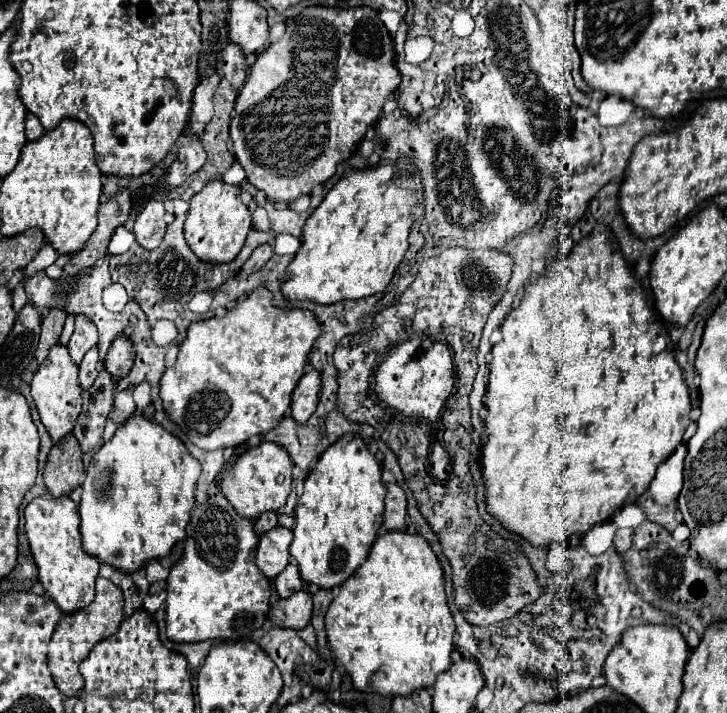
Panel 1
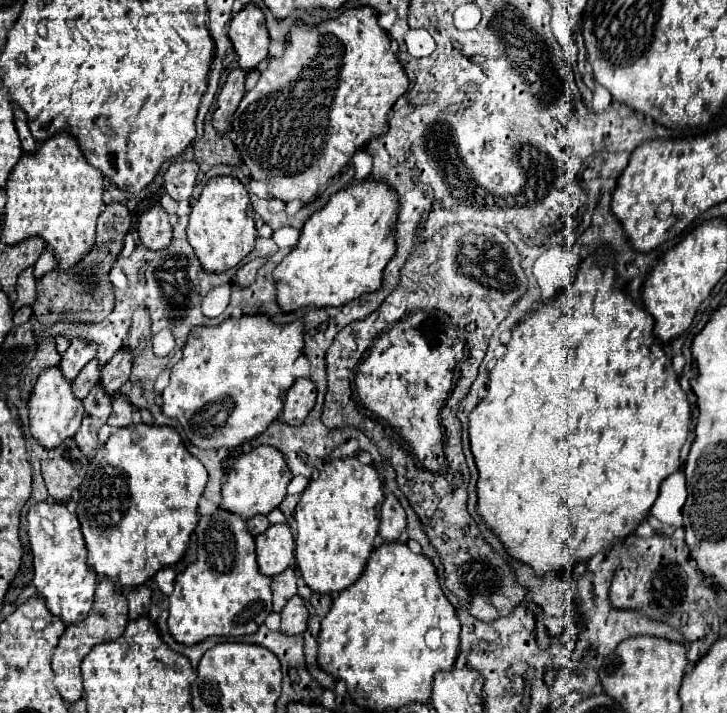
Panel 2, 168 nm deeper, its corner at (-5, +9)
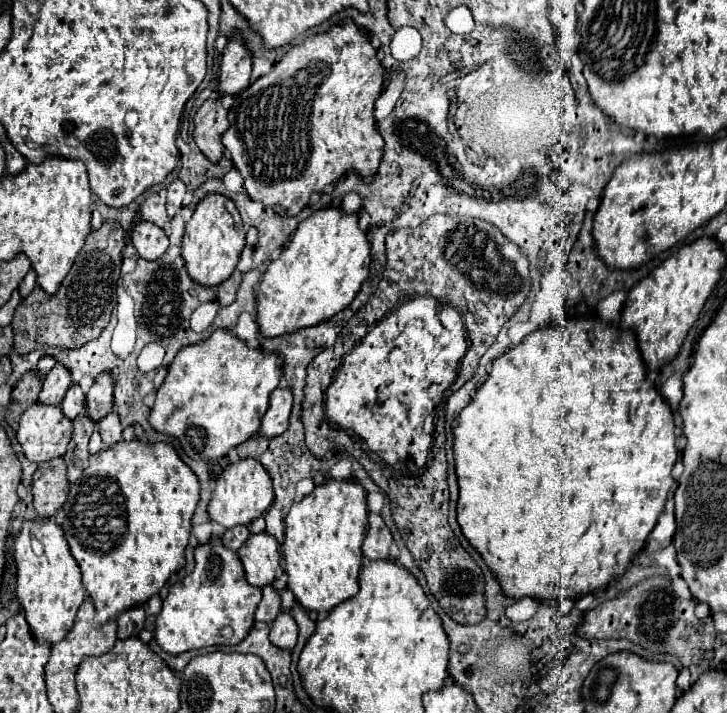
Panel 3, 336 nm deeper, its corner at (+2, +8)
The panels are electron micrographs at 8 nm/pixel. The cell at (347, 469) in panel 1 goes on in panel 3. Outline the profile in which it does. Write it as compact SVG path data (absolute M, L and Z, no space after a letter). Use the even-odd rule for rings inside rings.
M326 479L314 487L302 501L294 503L286 515L286 539L282 543L284 571L288 575L288 589L306 611L330 611L358 591L358 571L362 567L362 541L368 531L366 489L350 479Z

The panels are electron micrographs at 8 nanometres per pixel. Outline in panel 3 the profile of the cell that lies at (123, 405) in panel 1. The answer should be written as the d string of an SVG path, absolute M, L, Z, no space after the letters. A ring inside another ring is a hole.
M110 411L106 415L106 419L98 421L98 431L102 435L104 447L112 447L114 443L118 443L122 439L122 425L120 425L120 417L116 411Z

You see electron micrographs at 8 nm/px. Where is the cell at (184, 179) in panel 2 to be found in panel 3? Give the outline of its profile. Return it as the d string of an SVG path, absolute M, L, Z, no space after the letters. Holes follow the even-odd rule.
M174 179L168 189L166 189L166 209L168 209L168 215L172 217L176 209L182 207L182 199L186 195L186 185L180 181L180 179Z

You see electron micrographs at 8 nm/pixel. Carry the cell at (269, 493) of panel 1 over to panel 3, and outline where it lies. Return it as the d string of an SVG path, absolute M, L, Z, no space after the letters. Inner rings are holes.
M240 459L234 465L228 465L220 479L216 481L216 489L208 503L208 515L212 521L232 529L236 525L250 525L256 517L264 515L268 507L274 503L274 487L272 479L256 459Z

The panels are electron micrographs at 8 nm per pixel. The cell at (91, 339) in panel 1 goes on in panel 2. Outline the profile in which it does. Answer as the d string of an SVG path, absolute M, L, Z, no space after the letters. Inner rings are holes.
M73 340L71 346L67 348L67 352L61 356L61 372L65 374L65 378L69 378L69 382L73 382L79 374L79 370L93 360L97 354L97 346L93 342L83 342L83 340Z

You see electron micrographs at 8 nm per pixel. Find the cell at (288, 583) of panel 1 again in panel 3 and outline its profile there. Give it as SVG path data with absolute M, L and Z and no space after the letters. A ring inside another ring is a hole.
M274 585L262 587L262 603L256 609L256 621L272 621L282 611L282 597Z

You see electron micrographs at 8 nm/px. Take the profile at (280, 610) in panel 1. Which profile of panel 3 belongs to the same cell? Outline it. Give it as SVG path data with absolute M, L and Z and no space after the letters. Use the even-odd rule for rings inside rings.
M280 613L270 627L270 641L280 649L292 649L298 639L298 627L290 613Z

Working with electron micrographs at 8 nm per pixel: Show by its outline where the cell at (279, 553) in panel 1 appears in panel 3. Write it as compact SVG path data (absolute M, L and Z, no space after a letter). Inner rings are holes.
M270 533L250 535L248 541L238 549L240 561L246 571L246 579L254 587L264 587L274 581L276 569L282 565L282 551L276 537Z

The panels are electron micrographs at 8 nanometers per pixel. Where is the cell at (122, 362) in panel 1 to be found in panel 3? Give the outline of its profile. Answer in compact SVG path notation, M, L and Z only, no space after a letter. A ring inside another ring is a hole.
M102 373L96 377L96 383L86 393L86 411L88 415L98 421L112 409L112 391L114 391L114 379L110 373Z

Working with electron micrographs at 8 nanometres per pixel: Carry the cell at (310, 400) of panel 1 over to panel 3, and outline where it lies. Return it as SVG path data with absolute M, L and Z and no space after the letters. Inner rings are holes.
M278 387L272 395L270 395L270 405L268 411L262 417L262 427L260 427L260 435L264 437L278 437L288 429L288 421L290 421L290 411L292 411L292 391L286 387Z

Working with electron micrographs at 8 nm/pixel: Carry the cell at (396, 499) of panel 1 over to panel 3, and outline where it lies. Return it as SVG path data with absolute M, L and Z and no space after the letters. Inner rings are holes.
M370 513L370 525L366 539L362 543L362 553L368 559L388 559L388 551L392 545L392 533L386 527L380 513Z

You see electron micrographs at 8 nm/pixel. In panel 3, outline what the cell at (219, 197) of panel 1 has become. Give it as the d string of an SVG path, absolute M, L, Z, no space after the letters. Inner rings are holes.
M208 193L196 205L192 219L186 223L182 243L182 257L186 261L186 271L194 281L214 287L232 275L244 245L246 245L246 231L236 203L220 193Z

